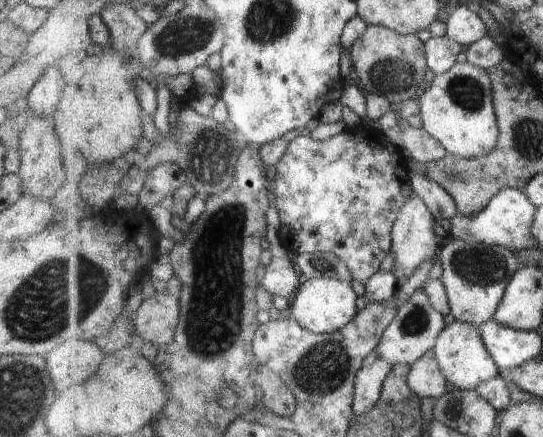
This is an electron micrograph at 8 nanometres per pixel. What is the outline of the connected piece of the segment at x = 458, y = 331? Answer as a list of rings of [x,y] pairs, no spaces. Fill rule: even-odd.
[[[456,319],[450,325],[446,325],[445,330],[438,337],[435,351],[442,372],[445,373],[453,388],[478,391],[481,384],[501,375],[501,368],[498,366],[497,360],[490,349],[486,348],[485,340],[482,340],[480,330],[475,324]]]

